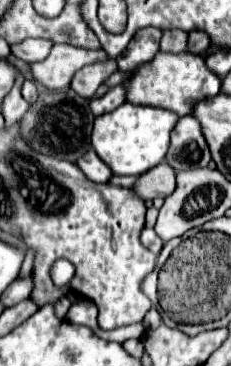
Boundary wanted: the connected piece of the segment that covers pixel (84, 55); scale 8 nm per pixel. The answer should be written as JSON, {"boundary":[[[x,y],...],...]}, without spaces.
{"boundary":[[[54,45],[44,61],[30,63],[30,73],[34,81],[42,83],[48,89],[66,89],[78,69],[104,59],[108,59],[104,51],[90,51],[72,45]]]}

